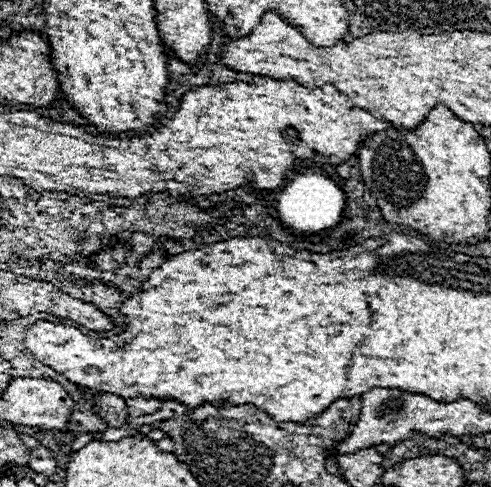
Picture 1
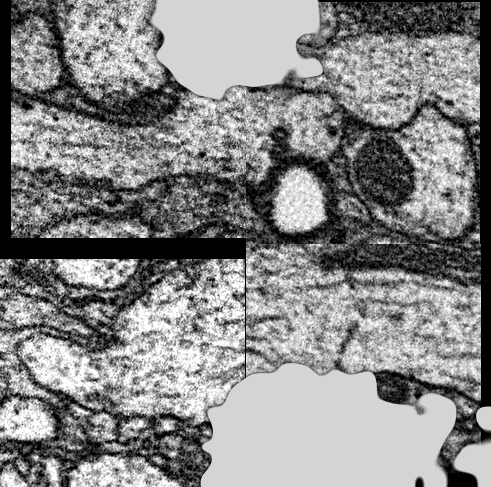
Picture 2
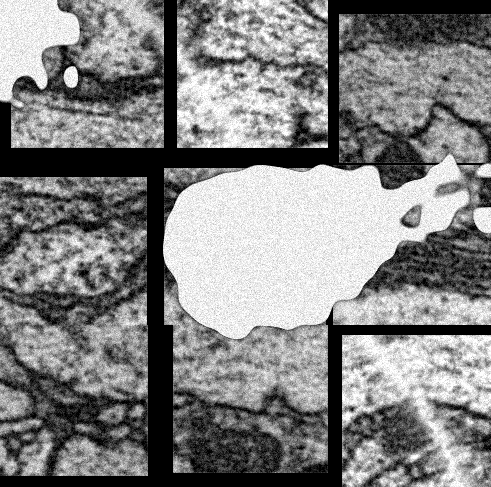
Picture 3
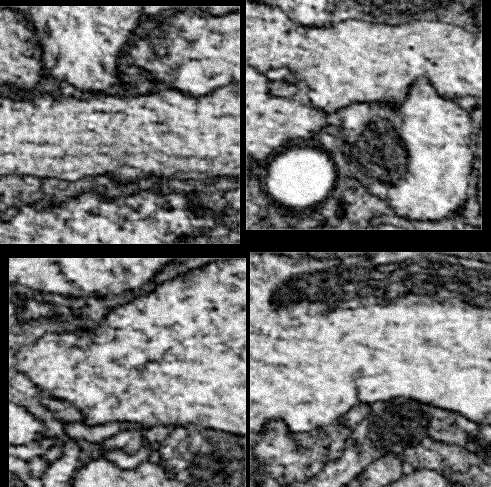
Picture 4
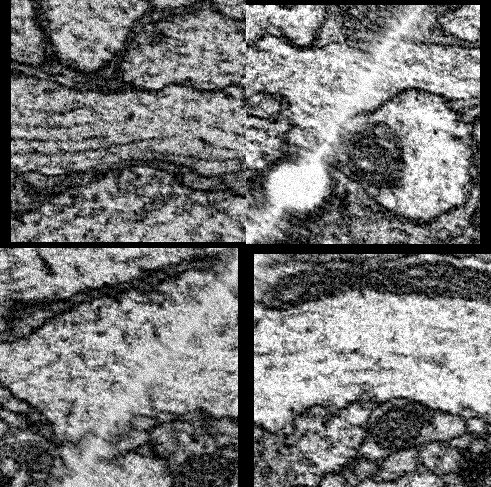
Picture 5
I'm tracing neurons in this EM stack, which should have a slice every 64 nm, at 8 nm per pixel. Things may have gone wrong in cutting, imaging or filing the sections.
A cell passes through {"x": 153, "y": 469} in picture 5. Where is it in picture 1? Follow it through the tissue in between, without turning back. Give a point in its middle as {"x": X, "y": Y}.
{"x": 130, "y": 486}

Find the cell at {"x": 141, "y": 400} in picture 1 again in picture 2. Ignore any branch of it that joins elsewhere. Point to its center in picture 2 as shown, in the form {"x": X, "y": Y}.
{"x": 129, "y": 430}

